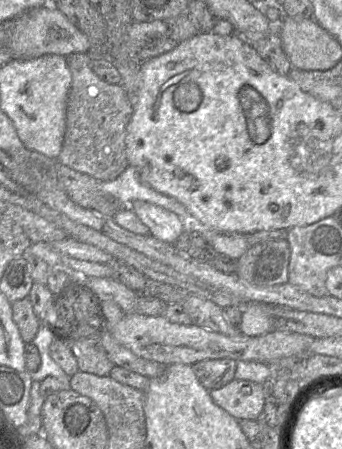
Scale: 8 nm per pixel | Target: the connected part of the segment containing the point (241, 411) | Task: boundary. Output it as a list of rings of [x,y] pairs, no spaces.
[[[234,379],[222,388],[209,392],[214,403],[237,420],[258,420],[262,417],[265,405],[263,384]]]

